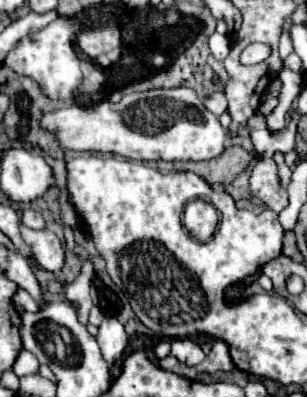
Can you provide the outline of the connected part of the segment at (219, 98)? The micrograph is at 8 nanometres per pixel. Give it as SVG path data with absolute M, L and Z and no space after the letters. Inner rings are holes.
M213 93L205 99L205 107L215 113L215 115L221 115L227 111L227 99L225 99L225 93Z

